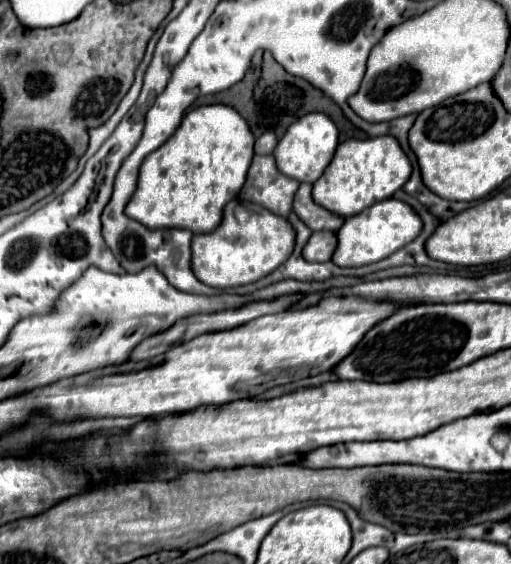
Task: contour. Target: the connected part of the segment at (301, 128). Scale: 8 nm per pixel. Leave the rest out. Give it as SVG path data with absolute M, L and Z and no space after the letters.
M306 113L304 117L294 121L286 129L284 137L278 141L278 145L274 149L276 167L280 169L280 173L284 173L300 183L302 181L314 183L324 173L326 165L332 161L336 145L338 145L338 129L332 123L332 119L324 113Z

